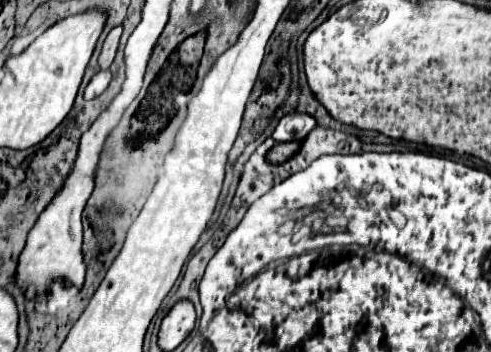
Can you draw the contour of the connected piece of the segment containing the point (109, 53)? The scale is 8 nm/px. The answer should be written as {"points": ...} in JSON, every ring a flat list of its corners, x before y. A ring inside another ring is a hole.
{"points":[[115,26,109,36,105,38,103,42,103,50,101,50,101,56,99,56,99,68,101,70,107,70,115,58,115,52,117,52,117,44,119,44,119,36,121,36,123,28,121,26]]}

